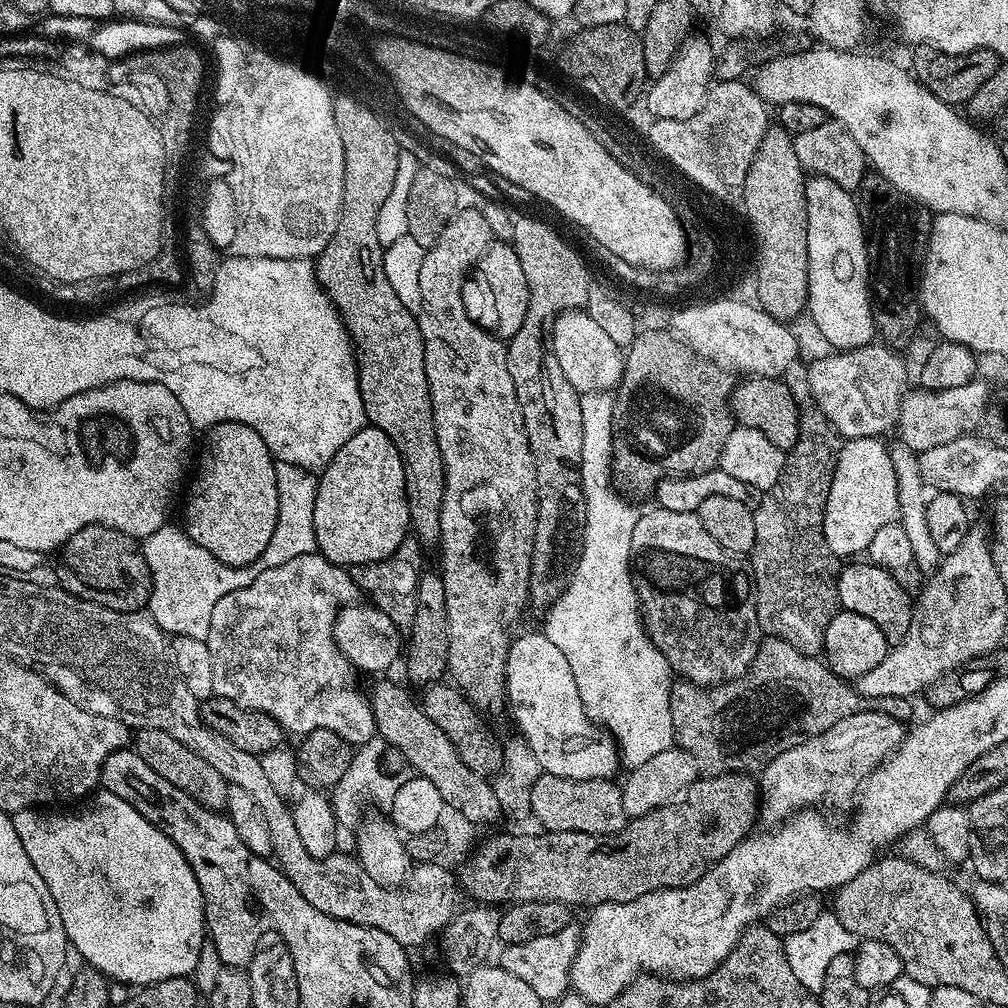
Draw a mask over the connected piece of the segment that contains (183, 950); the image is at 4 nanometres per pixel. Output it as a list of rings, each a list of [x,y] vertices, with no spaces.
[[[97,791],[89,795],[79,806],[69,808],[72,808],[69,812],[52,812],[56,810],[41,810],[35,807],[23,808],[11,813],[14,831],[18,834],[18,842],[22,842],[22,850],[26,850],[26,858],[30,858],[30,862],[34,862],[39,868],[47,889],[54,898],[55,906],[58,907],[59,918],[62,919],[69,943],[82,954],[89,967],[93,967],[113,981],[124,982],[129,986],[144,987],[147,984],[165,981],[166,978],[191,977],[195,970],[195,963],[198,962],[198,954],[206,941],[205,908],[198,878],[194,878],[194,870],[190,870],[190,862],[186,862],[182,850],[178,850],[178,846],[174,846],[174,842],[170,842],[170,838],[162,834],[158,826],[142,818],[142,814],[138,814],[138,810],[130,806],[130,802],[118,798],[118,794],[113,792]]]

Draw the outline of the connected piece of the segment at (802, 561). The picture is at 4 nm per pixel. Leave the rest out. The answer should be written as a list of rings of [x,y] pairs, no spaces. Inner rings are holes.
[[[797,362],[790,365],[782,379],[790,394],[794,394],[794,402],[800,407],[800,433],[797,444],[787,453],[784,473],[773,488],[759,497],[760,505],[755,505],[752,513],[756,537],[750,553],[750,575],[756,594],[756,613],[761,633],[785,640],[799,652],[816,654],[823,649],[826,626],[830,626],[830,618],[838,611],[838,557],[830,550],[830,546],[826,546],[824,507],[830,494],[830,482],[838,462],[842,437],[828,421],[826,414],[822,414],[822,410],[816,406],[816,399],[808,381],[807,363]]]

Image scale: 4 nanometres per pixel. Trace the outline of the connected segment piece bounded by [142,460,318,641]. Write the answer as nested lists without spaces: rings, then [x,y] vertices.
[[[276,461],[276,477],[278,478],[278,522],[274,526],[274,535],[266,550],[253,564],[241,568],[231,568],[228,564],[218,562],[214,554],[202,550],[198,542],[194,542],[183,527],[165,522],[154,534],[143,537],[142,547],[146,566],[150,566],[152,593],[148,599],[147,615],[151,616],[159,628],[169,637],[185,636],[207,641],[210,634],[210,614],[214,614],[214,606],[218,598],[230,594],[230,590],[238,590],[250,586],[262,570],[270,570],[274,566],[282,566],[282,562],[290,562],[290,558],[298,558],[302,554],[316,552],[314,538],[314,498],[318,494],[316,485],[318,476],[302,466],[294,466],[290,462]]]

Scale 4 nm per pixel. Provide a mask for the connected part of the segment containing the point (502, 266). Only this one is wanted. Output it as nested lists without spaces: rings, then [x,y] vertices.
[[[493,242],[488,245],[468,279],[464,281],[462,302],[469,318],[492,336],[499,336],[507,342],[514,334],[518,334],[518,330],[522,330],[522,321],[526,318],[530,302],[530,290],[526,286],[522,262],[518,262],[518,254],[511,243]]]

